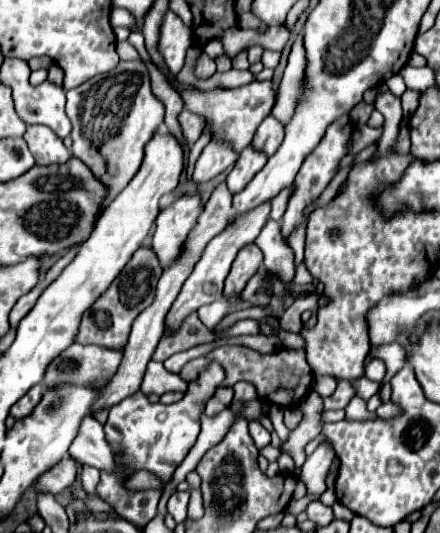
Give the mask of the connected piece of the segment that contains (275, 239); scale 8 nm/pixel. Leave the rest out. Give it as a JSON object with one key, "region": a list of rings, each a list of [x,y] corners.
{"region":[[[267,220],[265,226],[261,228],[259,236],[255,238],[255,244],[261,248],[261,252],[265,254],[265,268],[267,270],[277,270],[277,274],[281,274],[281,282],[287,284],[291,282],[293,274],[295,274],[295,266],[293,266],[293,250],[285,246],[283,238],[281,238],[281,226],[275,220]]]}

